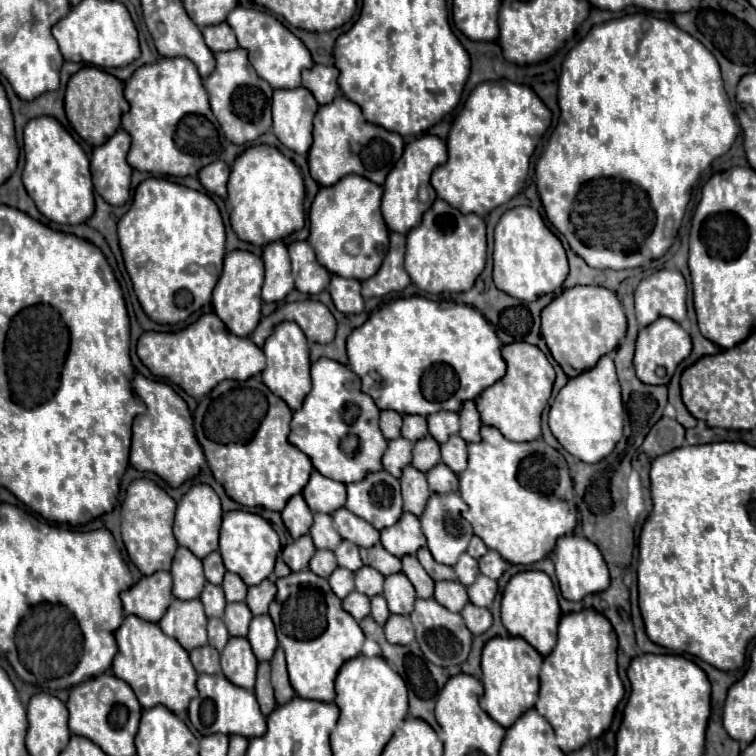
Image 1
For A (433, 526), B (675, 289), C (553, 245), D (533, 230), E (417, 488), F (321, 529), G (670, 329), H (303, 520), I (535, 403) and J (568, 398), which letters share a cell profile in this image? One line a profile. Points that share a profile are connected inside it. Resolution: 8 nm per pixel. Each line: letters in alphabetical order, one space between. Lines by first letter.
A
B
C D
E
F
G
H
I
J

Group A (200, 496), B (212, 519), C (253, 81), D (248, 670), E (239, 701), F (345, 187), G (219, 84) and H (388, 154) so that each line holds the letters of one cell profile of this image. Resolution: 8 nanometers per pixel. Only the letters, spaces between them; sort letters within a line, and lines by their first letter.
A B
C G
D
E
F
H

